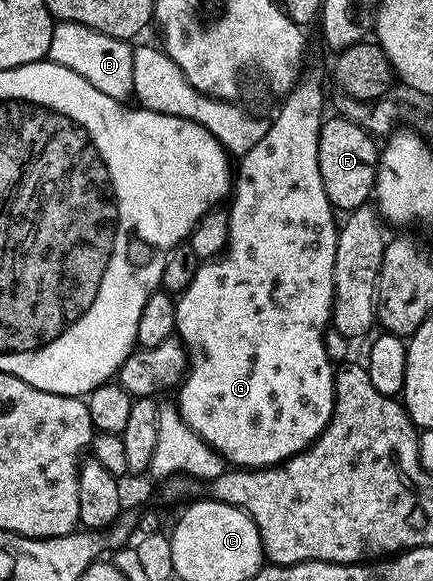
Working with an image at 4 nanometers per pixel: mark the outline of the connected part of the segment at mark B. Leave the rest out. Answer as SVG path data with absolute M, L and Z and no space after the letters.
M71 20L55 23L52 30L52 46L49 61L59 64L72 74L80 74L84 82L92 82L100 94L108 94L108 98L126 102L134 95L132 82L132 58L134 48L130 40L117 40L103 32L92 30L87 24L77 24Z

